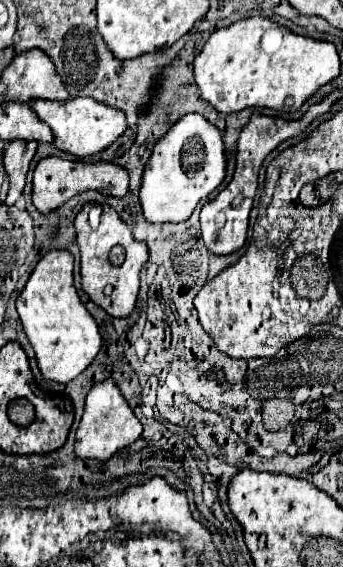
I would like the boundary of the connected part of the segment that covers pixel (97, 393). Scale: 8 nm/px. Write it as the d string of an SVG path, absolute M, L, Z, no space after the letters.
M107 379L103 383L93 385L93 389L87 395L85 401L85 413L77 429L77 443L75 443L75 455L79 459L109 459L113 457L119 449L131 445L133 441L139 439L143 433L143 427L135 413L131 411L129 403L123 399L119 387Z

